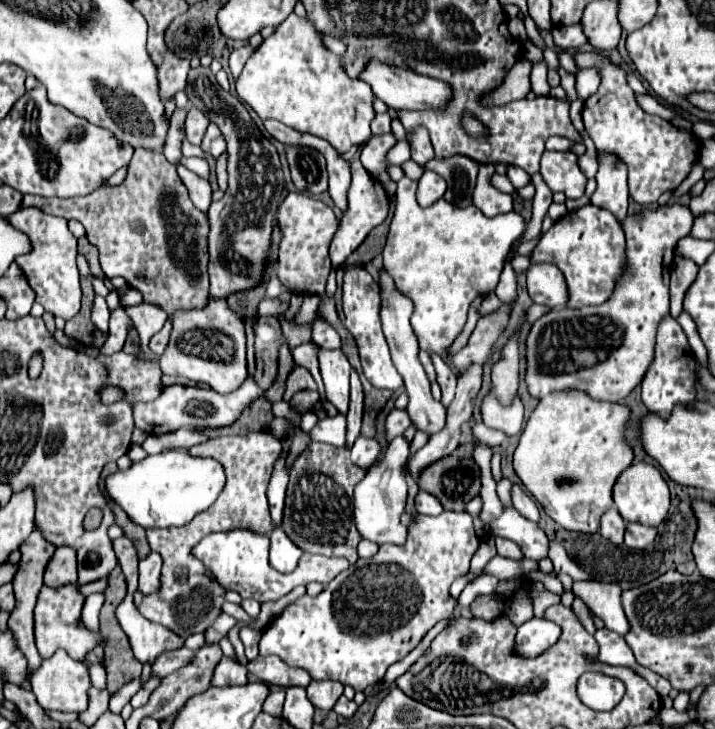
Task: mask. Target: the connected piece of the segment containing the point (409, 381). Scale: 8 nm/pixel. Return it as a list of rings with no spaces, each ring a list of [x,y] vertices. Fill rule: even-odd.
[[[385,268],[379,270],[379,286],[381,286],[381,310],[379,310],[381,326],[383,326],[387,344],[391,348],[393,364],[395,364],[397,372],[401,374],[401,378],[405,382],[405,390],[409,394],[407,412],[411,416],[411,422],[417,426],[417,430],[423,430],[423,432],[429,432],[429,434],[441,432],[445,428],[445,408],[441,406],[441,402],[433,400],[431,390],[429,390],[427,374],[425,374],[425,370],[419,362],[419,344],[417,344],[417,336],[415,336],[415,332],[411,328],[411,322],[409,322],[411,312],[413,312],[413,304],[405,294],[401,294],[395,288],[395,282],[391,280],[391,274],[385,272]]]

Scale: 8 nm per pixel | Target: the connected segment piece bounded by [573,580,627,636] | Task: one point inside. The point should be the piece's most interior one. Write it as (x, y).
(604, 599)

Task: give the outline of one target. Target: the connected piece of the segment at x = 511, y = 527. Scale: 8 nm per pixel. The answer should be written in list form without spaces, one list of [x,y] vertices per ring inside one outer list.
[[[503,506],[503,514],[491,522],[491,532],[495,536],[513,540],[521,548],[525,558],[539,560],[547,556],[549,540],[545,532],[513,506]]]

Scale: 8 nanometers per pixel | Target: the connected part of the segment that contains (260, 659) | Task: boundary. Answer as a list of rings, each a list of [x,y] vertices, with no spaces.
[[[257,656],[247,664],[247,670],[269,684],[277,686],[301,686],[305,688],[311,682],[311,674],[303,672],[303,668],[291,668],[289,664],[283,664],[277,656]]]

